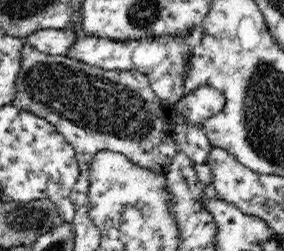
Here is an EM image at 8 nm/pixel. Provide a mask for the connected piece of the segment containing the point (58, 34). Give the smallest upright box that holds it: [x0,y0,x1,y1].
[22,29,79,56]

